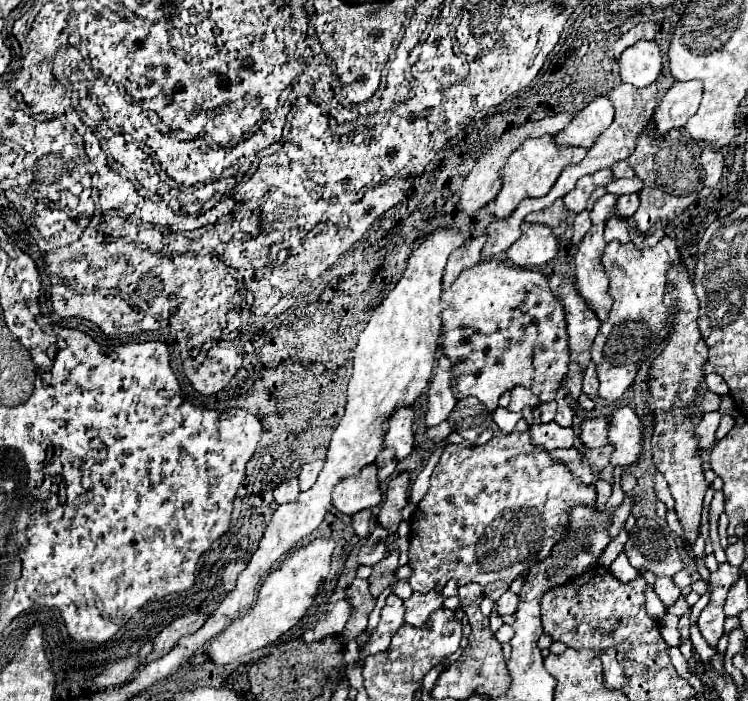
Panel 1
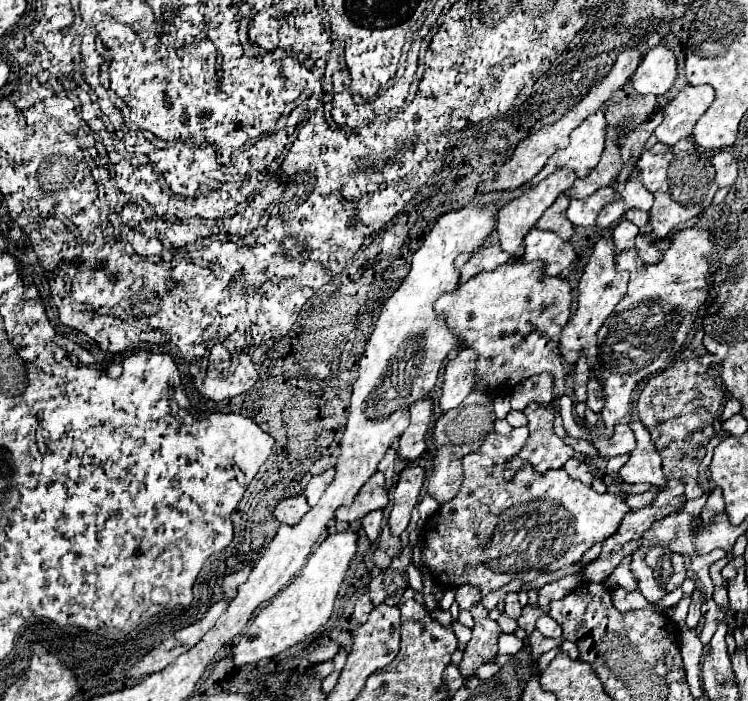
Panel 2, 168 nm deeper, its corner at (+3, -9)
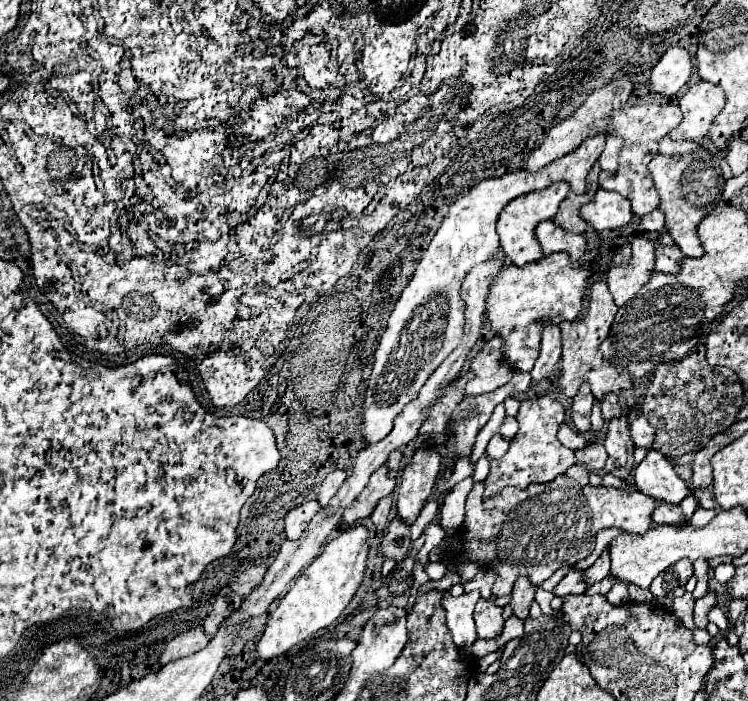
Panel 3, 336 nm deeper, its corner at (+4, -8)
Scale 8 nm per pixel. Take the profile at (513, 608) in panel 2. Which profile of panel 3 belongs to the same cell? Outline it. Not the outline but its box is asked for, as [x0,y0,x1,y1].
[510,577,536,619]

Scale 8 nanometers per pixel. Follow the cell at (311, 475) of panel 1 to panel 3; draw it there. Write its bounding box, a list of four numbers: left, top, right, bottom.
[318,469,348,507]

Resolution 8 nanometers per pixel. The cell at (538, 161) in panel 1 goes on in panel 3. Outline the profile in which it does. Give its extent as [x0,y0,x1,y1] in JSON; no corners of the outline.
[498,183,568,265]

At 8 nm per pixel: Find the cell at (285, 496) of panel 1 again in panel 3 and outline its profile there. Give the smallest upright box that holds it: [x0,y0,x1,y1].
[286,501,320,541]

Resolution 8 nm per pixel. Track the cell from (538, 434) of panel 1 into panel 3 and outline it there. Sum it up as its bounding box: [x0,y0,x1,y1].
[484,395,576,497]

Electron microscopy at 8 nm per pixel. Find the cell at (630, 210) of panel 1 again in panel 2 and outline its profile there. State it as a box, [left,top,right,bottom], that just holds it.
[625,210,649,228]

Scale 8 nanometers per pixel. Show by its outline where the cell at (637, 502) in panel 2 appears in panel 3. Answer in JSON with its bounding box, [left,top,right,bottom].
[654,501,688,527]

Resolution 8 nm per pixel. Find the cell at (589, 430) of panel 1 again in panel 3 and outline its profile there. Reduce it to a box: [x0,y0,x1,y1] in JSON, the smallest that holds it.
[630,415,654,447]

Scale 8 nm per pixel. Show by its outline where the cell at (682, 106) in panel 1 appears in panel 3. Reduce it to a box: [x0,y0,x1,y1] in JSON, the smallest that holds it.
[668,81,724,141]

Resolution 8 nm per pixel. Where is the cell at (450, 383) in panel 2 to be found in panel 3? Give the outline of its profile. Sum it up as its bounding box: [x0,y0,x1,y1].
[466,337,514,395]

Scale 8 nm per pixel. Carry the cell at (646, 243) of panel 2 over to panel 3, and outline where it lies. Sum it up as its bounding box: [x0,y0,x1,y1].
[656,245,686,273]

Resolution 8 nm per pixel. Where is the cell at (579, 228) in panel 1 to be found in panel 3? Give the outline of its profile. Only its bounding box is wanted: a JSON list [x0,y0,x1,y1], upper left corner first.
[598,105,682,217]

